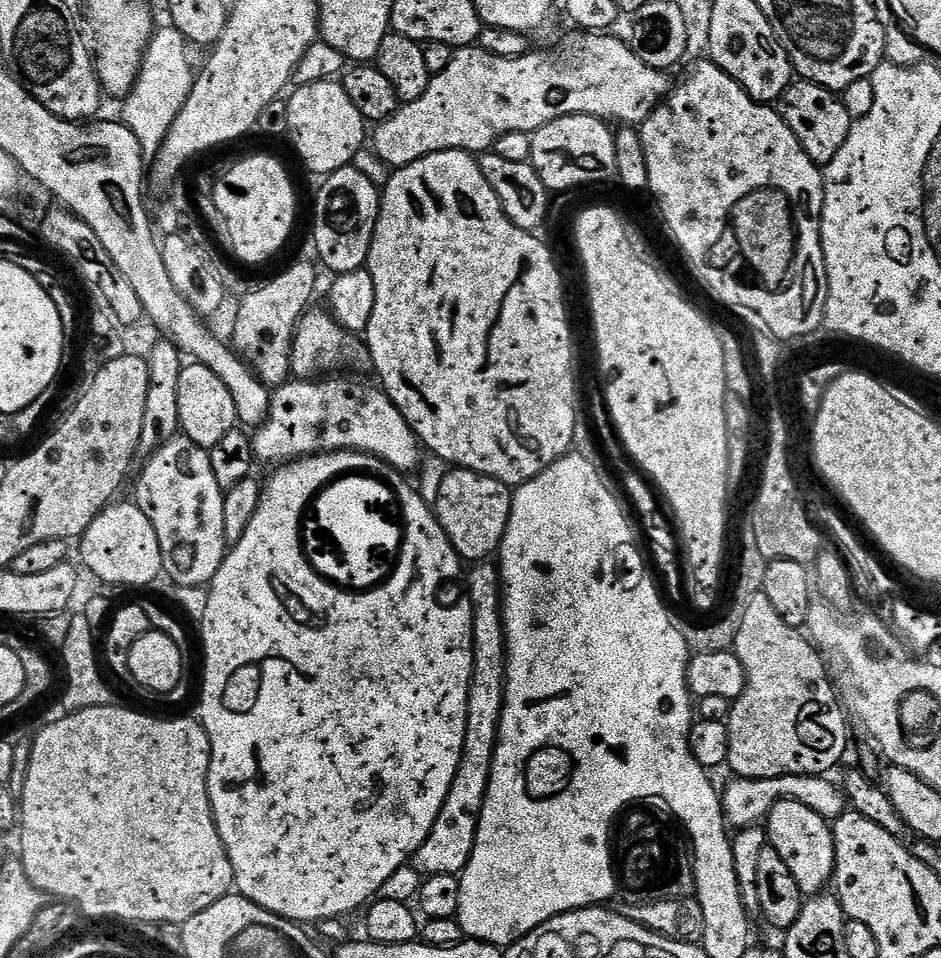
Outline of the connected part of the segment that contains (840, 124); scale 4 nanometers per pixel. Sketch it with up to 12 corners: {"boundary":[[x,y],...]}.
{"boundary":[[793,79],[780,116],[818,166],[846,146],[854,120],[843,99]]}

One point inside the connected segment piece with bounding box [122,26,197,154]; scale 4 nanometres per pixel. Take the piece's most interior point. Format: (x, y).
(166, 77)

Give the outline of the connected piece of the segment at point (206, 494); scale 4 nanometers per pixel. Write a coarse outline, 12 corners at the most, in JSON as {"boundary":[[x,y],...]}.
{"boundary":[[177,435],[147,457],[134,503],[163,575],[211,584],[226,555],[209,449]]}

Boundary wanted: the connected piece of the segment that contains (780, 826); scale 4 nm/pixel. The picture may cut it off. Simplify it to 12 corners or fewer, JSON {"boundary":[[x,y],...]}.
{"boundary":[[797,800],[766,817],[768,843],[798,890],[833,883],[832,824]]}

